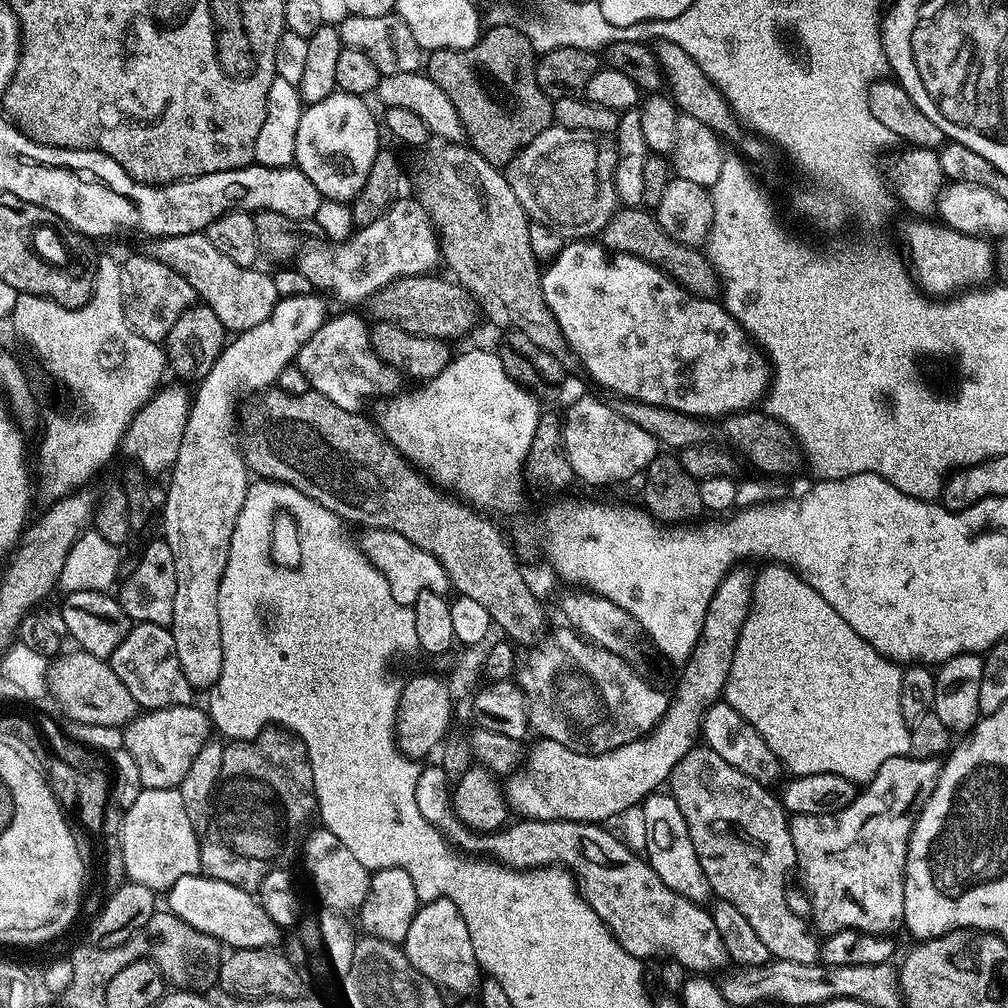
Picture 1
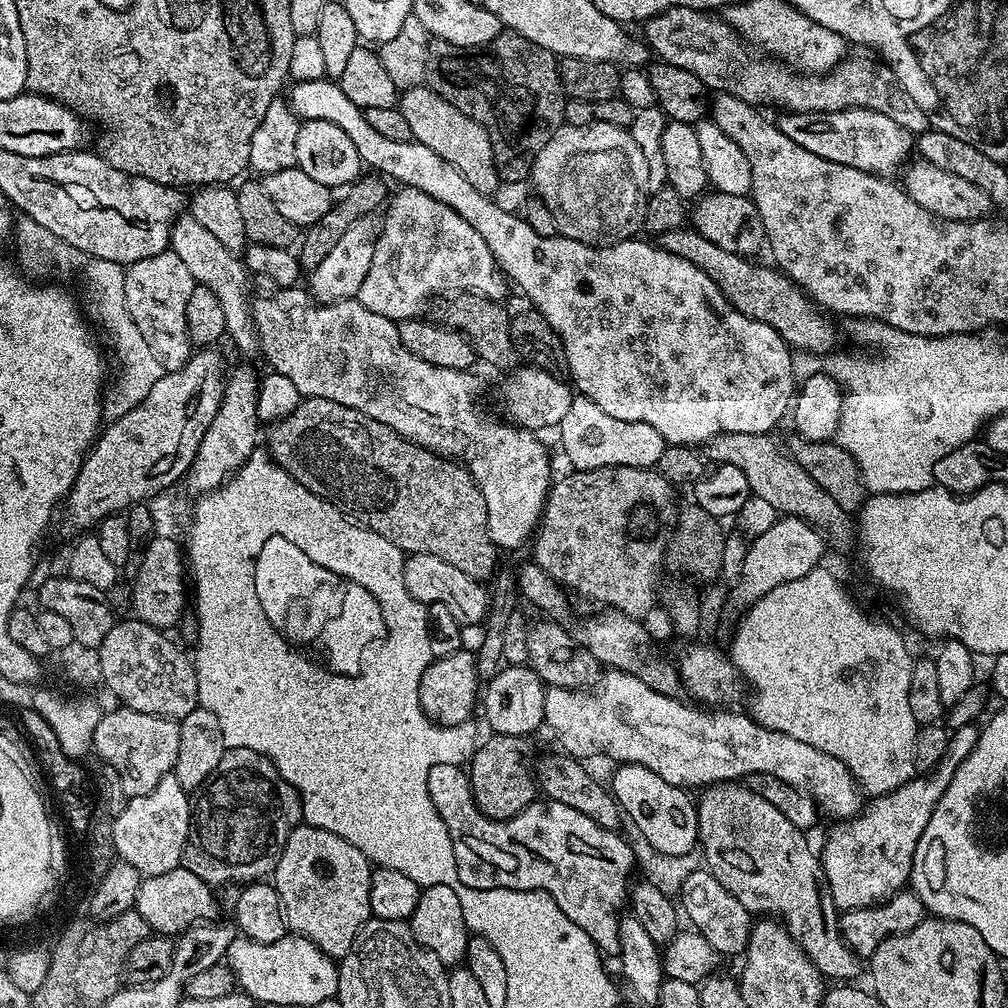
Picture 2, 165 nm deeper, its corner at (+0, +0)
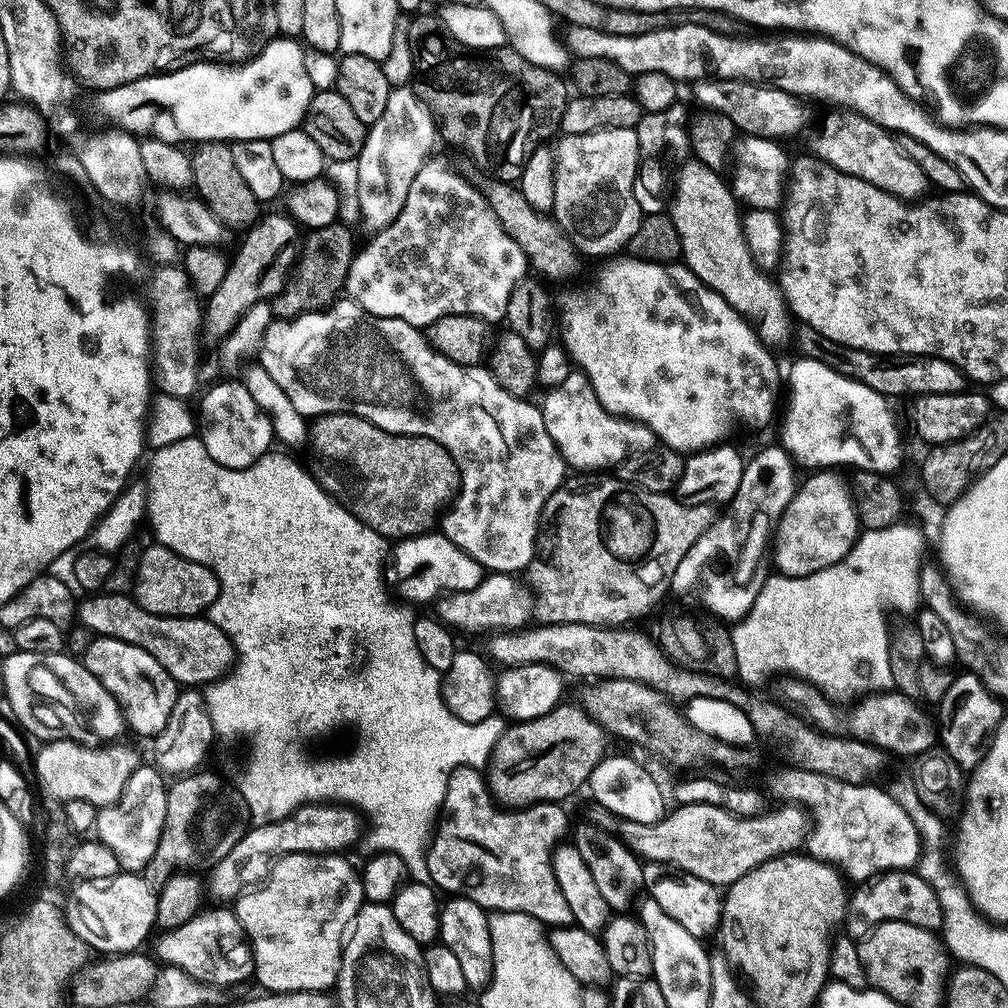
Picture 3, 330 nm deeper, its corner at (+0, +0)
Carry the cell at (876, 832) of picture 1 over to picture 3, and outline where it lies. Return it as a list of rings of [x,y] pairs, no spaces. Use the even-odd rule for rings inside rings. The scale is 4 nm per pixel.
[[[965,671],[964,676],[957,675],[946,692],[946,697],[938,705],[939,739],[944,750],[955,758],[962,766],[975,766],[980,758],[987,754],[992,744],[992,736],[998,726],[1006,718],[1005,705],[995,696],[989,696],[986,686],[973,672]],[[956,696],[972,696],[972,700],[964,700],[956,712]]]

